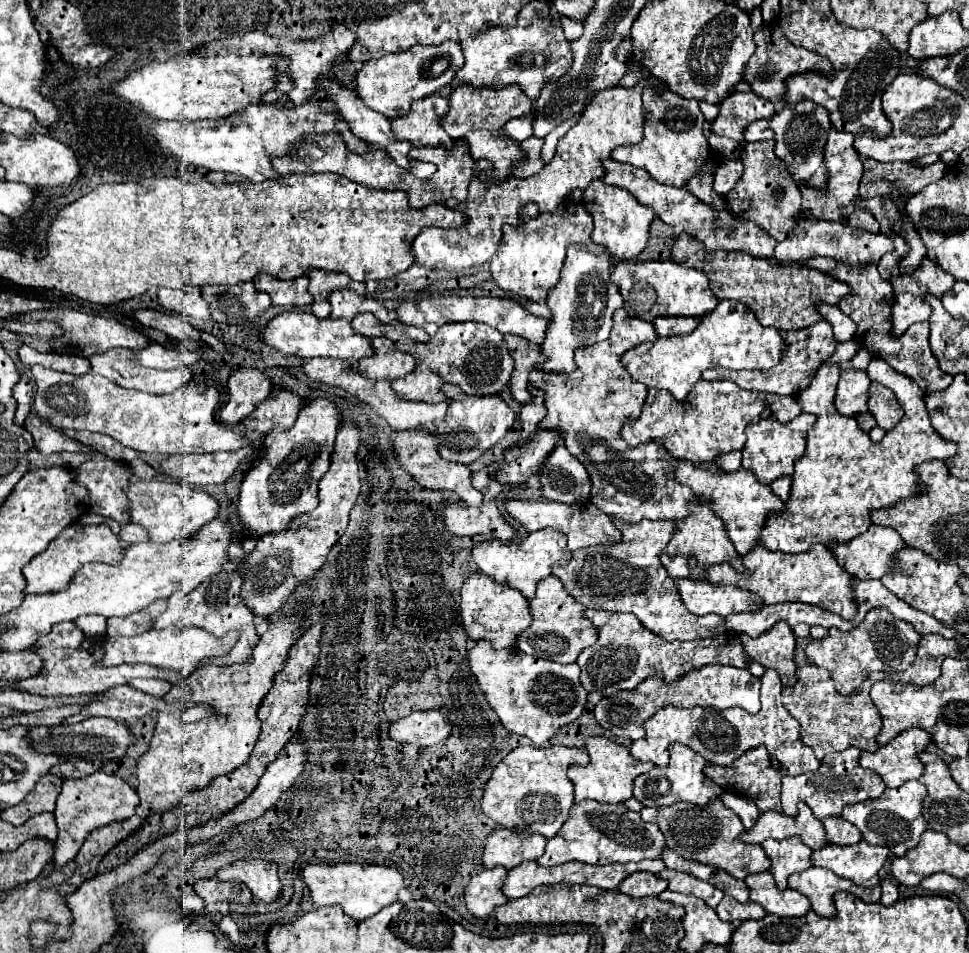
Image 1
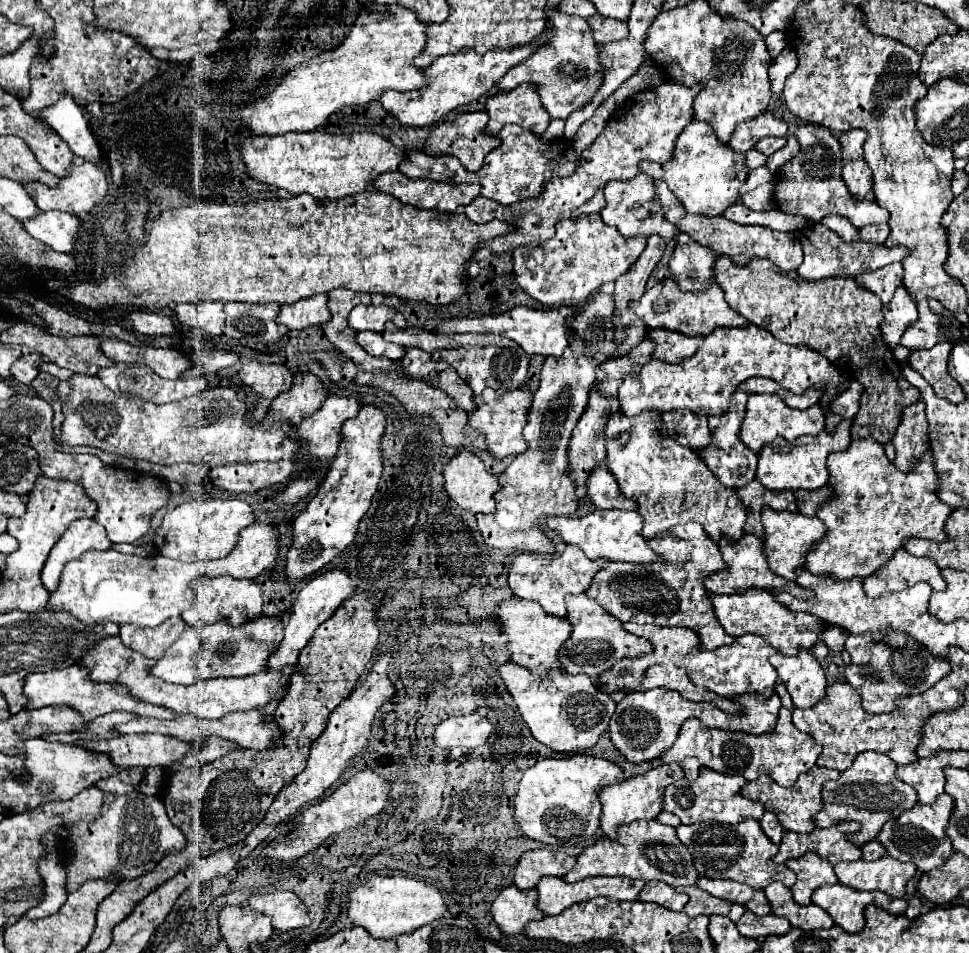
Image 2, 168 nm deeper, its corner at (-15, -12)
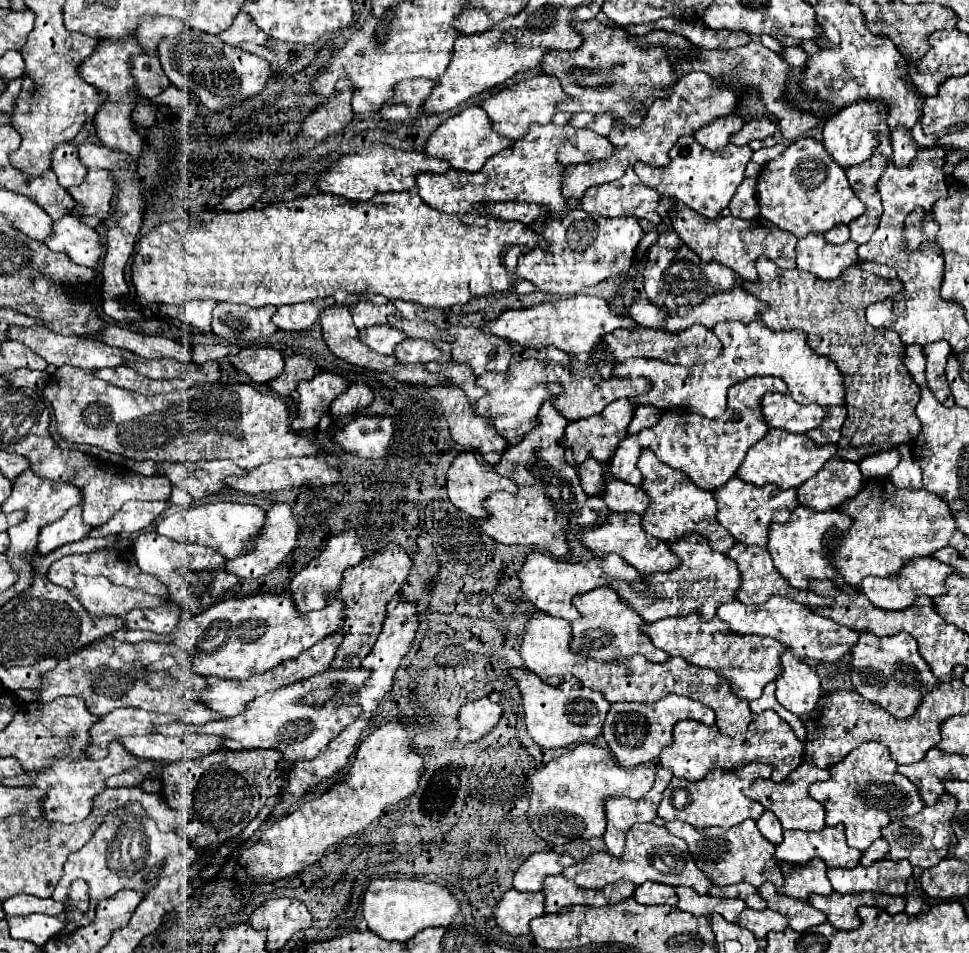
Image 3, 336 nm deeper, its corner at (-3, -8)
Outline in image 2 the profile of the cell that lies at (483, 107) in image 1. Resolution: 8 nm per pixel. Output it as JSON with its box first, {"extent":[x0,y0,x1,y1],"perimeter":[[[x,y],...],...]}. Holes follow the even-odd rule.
{"extent":[485,83,551,135],"perimeter":[[[527,83],[489,97],[485,111],[489,113],[489,123],[485,129],[489,135],[499,135],[507,123],[533,129],[535,133],[545,133],[551,121],[551,115],[547,115],[545,107],[541,105],[537,87]]]}

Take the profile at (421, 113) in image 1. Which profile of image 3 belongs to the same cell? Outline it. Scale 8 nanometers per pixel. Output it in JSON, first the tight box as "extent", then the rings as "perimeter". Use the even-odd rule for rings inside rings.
{"extent":[425,107,513,171],"perimeter":[[[467,107],[461,113],[457,113],[455,117],[449,117],[445,123],[441,123],[433,135],[427,139],[425,143],[425,155],[429,157],[439,157],[443,161],[447,161],[451,167],[455,169],[463,169],[463,171],[479,171],[483,167],[483,163],[499,153],[501,149],[509,147],[513,141],[509,141],[507,137],[497,135],[491,129],[491,121],[487,117],[487,113],[481,107]]]}

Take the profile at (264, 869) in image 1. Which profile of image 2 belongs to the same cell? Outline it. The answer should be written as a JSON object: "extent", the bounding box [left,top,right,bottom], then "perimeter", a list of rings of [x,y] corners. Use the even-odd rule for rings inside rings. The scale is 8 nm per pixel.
{"extent":[245,891,311,933],"perimeter":[[[275,891],[275,893],[269,893],[269,895],[253,895],[245,903],[253,911],[259,911],[263,915],[271,915],[273,927],[279,933],[311,925],[307,907],[291,891]]]}

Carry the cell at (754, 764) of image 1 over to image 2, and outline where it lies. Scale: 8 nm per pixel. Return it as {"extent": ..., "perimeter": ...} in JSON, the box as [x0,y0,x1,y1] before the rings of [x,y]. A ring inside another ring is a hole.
{"extent":[741,767,839,833],"perimeter":[[[813,767],[811,771],[807,771],[803,777],[800,777],[792,787],[785,789],[785,787],[779,787],[769,775],[759,775],[759,779],[747,783],[747,787],[741,793],[747,795],[747,799],[761,801],[767,811],[777,815],[779,823],[785,829],[791,829],[795,833],[811,833],[815,829],[813,815],[817,815],[823,809],[822,785],[830,779],[839,779],[839,776],[839,771],[823,769],[823,767]]]}

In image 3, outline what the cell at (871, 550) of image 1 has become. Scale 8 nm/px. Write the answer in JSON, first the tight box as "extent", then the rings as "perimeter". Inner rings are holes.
{"extent":[861,557,953,611],"perimeter":[[[915,557],[911,561],[907,561],[907,565],[893,577],[865,577],[861,581],[861,591],[867,595],[867,599],[875,605],[875,607],[881,607],[881,609],[887,609],[887,611],[899,611],[899,609],[905,609],[909,607],[913,601],[915,601],[915,595],[929,595],[929,597],[935,597],[935,595],[943,595],[945,591],[945,577],[953,573],[951,567],[947,567],[945,563],[933,559],[933,557]]]}

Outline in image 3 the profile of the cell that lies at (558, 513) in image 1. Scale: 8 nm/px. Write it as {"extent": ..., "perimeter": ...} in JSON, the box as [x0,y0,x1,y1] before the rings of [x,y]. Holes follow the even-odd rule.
{"extent":[577,513,679,575],"perimeter":[[[611,513],[601,525],[579,529],[577,539],[595,557],[615,553],[621,559],[625,559],[627,563],[631,563],[641,575],[655,573],[655,571],[671,571],[671,569],[675,569],[679,565],[679,559],[669,551],[665,541],[643,533],[641,515],[637,515],[637,513]]]}

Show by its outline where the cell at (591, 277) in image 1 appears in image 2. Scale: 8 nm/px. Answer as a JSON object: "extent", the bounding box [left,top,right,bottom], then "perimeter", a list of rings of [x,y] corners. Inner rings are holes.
{"extent":[477,291,617,555],"perimeter":[[[597,291],[593,299],[589,301],[589,305],[581,309],[577,319],[571,319],[573,339],[567,345],[567,351],[563,351],[561,357],[547,357],[547,361],[543,363],[541,385],[535,391],[535,399],[527,415],[527,425],[523,429],[523,437],[531,447],[525,453],[517,455],[513,463],[499,475],[501,489],[495,493],[495,513],[477,515],[479,531],[487,545],[497,547],[497,549],[517,549],[517,551],[529,551],[537,555],[553,555],[555,545],[545,535],[545,529],[541,525],[543,519],[549,515],[559,515],[559,513],[575,513],[579,509],[579,497],[575,493],[575,483],[567,475],[567,443],[571,439],[571,433],[581,413],[587,407],[589,391],[591,391],[591,385],[595,383],[595,367],[603,363],[609,355],[613,355],[613,351],[617,349],[617,345],[613,343],[613,325],[611,325],[613,311],[615,311],[613,295],[605,291]]]}

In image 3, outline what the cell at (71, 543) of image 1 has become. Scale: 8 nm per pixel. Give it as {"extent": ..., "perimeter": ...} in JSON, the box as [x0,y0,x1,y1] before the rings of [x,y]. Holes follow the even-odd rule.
{"extent":[37,507,91,555],"perimeter":[[[75,507],[75,509],[67,511],[67,515],[63,515],[59,521],[45,525],[41,529],[37,553],[47,555],[67,543],[81,541],[89,535],[89,531],[91,531],[91,527],[83,525],[83,521],[81,521],[81,507]]]}

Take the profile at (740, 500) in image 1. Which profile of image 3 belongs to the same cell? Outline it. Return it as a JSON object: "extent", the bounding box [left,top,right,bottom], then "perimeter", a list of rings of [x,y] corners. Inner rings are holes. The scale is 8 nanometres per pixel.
{"extent":[767,507,857,591],"perimeter":[[[797,507],[791,513],[791,519],[787,523],[771,523],[769,527],[769,543],[767,549],[771,553],[773,565],[775,569],[795,587],[795,589],[809,589],[809,579],[831,579],[835,583],[839,583],[839,587],[843,587],[843,591],[855,591],[857,587],[845,583],[839,573],[831,567],[827,549],[823,549],[821,541],[823,535],[831,529],[837,527],[839,531],[847,531],[849,527],[849,519],[837,511],[825,511],[825,513],[817,513],[811,511],[807,507]]]}

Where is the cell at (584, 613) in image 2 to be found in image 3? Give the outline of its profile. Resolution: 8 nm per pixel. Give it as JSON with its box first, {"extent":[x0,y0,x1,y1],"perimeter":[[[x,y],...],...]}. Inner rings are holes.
{"extent":[569,587,669,663],"perimeter":[[[599,587],[583,595],[575,595],[571,603],[581,611],[581,617],[571,623],[573,637],[571,637],[569,649],[573,653],[587,659],[595,659],[595,661],[617,661],[617,659],[625,659],[633,655],[645,655],[649,661],[655,661],[655,663],[663,663],[669,659],[663,651],[653,647],[647,635],[639,629],[643,625],[639,615],[631,607],[623,605],[623,601],[615,597],[615,593],[609,587]]]}

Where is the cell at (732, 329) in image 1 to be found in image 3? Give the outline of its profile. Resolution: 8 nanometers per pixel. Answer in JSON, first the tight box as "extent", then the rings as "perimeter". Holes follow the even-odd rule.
{"extent":[619,321,845,419],"perimeter":[[[725,321],[713,327],[713,333],[721,341],[721,353],[711,363],[701,363],[693,367],[671,365],[655,359],[629,359],[619,365],[619,373],[623,369],[625,377],[645,377],[651,383],[651,391],[647,395],[631,397],[629,401],[637,405],[655,405],[661,411],[679,411],[679,413],[699,413],[703,417],[715,419],[723,415],[727,407],[727,389],[743,379],[753,375],[773,375],[787,383],[791,397],[799,403],[817,403],[817,405],[837,405],[845,403],[845,389],[839,369],[815,355],[807,347],[807,337],[803,331],[781,331],[775,333],[767,329],[761,321],[739,323]]]}

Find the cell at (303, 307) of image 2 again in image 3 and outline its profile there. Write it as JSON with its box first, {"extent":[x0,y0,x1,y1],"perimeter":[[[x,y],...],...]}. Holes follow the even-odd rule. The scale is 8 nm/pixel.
{"extent":[271,297,333,331],"perimeter":[[[331,297],[305,301],[305,303],[283,305],[283,307],[277,309],[277,313],[273,315],[271,321],[283,331],[305,331],[319,319],[321,311],[329,305],[333,305]]]}

